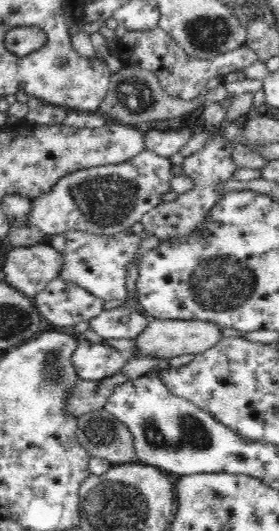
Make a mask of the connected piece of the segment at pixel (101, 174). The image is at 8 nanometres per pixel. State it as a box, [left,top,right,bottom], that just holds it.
[27,150,175,236]

